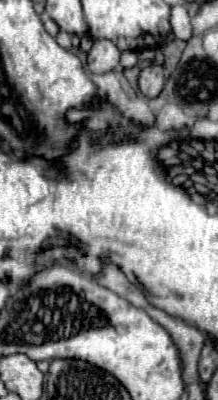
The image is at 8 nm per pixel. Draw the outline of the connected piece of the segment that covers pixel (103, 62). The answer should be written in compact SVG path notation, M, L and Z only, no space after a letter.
M96 40L88 52L88 70L94 74L104 74L118 68L120 50L110 40Z

